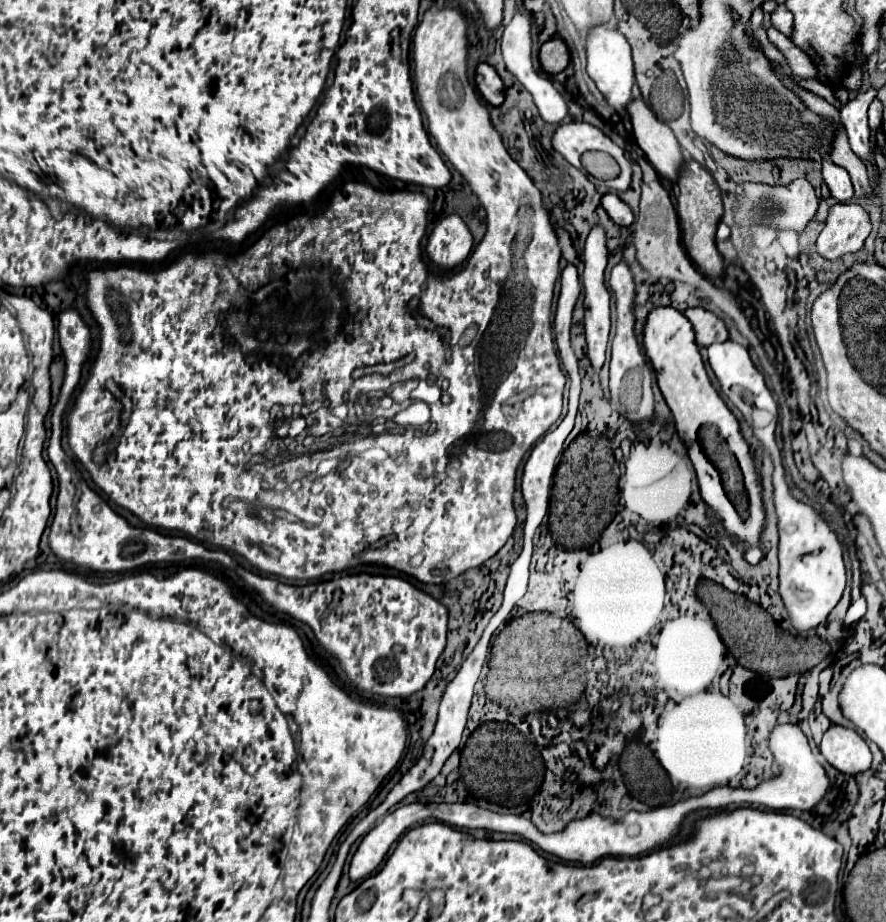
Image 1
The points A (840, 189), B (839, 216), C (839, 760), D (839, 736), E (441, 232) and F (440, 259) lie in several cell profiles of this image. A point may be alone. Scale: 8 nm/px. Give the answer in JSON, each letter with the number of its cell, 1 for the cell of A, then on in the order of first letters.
{"A":1,"B":2,"C":3,"D":3,"E":4,"F":4}

